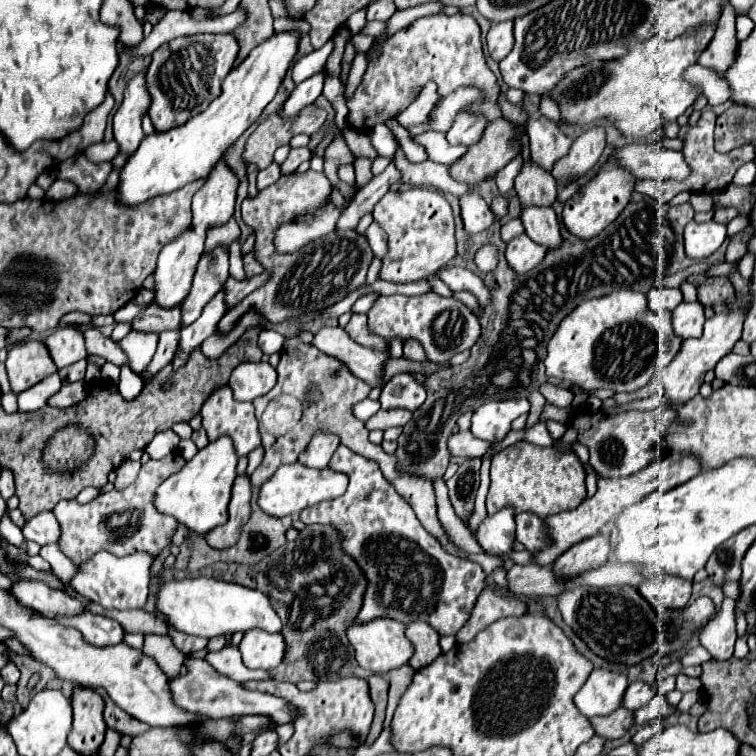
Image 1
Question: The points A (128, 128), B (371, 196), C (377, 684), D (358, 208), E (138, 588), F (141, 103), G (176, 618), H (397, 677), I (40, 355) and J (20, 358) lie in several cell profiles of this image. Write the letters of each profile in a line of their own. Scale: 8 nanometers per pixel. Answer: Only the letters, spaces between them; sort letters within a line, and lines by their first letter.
A F
B D
C
E
G
H
I J

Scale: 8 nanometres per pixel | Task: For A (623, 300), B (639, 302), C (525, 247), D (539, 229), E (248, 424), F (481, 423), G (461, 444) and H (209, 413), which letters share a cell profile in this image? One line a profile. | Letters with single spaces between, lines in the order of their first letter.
A B
C
D
E H
F
G

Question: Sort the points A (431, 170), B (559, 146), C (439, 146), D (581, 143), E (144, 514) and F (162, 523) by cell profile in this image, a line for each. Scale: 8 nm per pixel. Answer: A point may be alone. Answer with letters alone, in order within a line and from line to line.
A
B
C
D
E F

